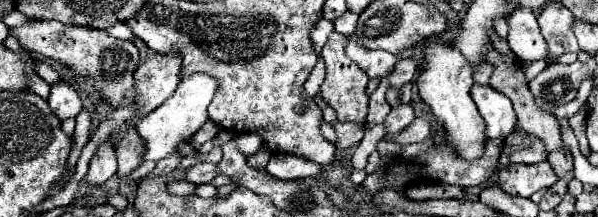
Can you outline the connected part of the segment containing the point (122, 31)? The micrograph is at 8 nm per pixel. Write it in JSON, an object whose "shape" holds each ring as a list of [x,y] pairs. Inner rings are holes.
{"shape":[[[120,23],[120,25],[114,25],[114,29],[108,31],[110,35],[118,37],[118,39],[126,39],[126,41],[138,41],[138,37],[132,33],[132,29],[128,29],[128,25]]]}

